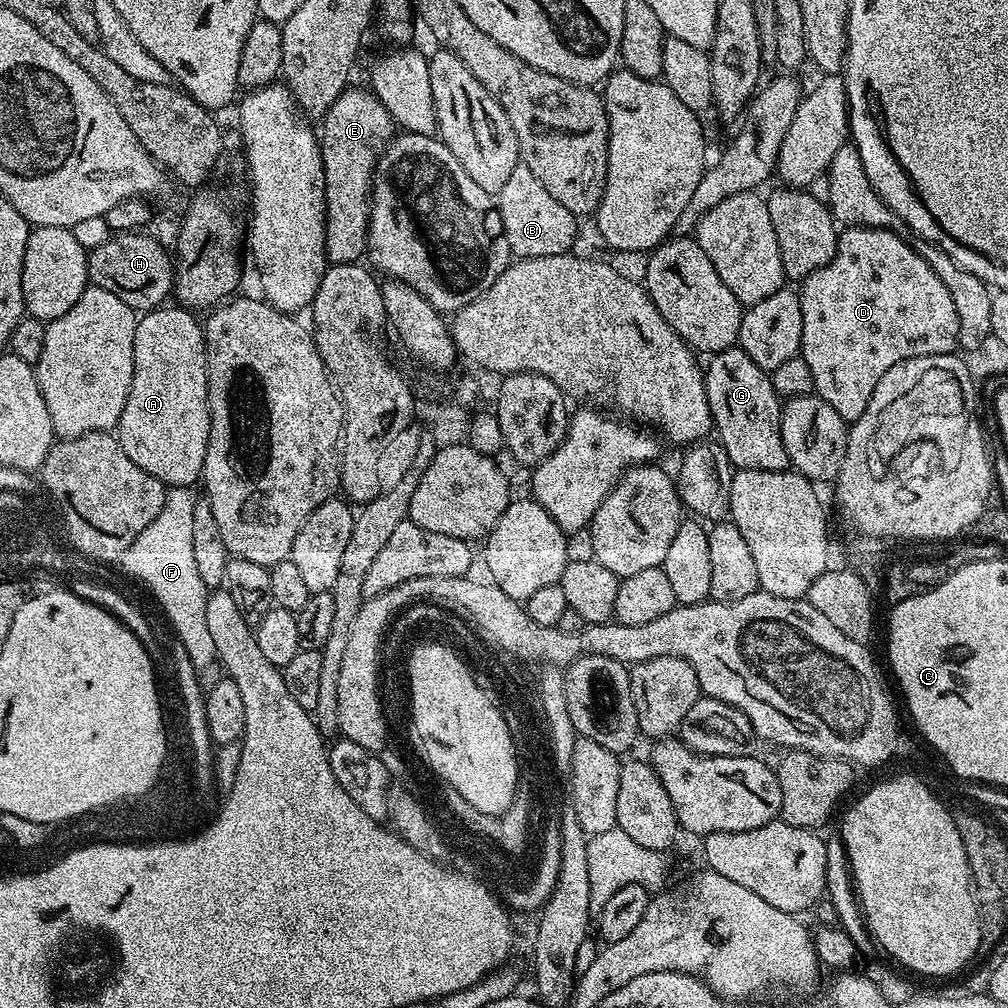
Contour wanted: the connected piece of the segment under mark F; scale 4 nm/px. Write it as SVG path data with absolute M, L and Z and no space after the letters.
M168 488L162 510L124 551L128 569L144 577L155 589L159 611L168 615L173 633L177 630L204 630L206 627L206 602L210 590L202 578L198 578L198 569L194 566L191 533L195 501L192 494L187 488Z

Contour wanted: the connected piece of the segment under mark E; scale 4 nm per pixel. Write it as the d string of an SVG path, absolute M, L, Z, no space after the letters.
M349 86L319 121L318 139L324 159L324 252L329 265L354 264L368 247L368 209L372 174L380 153L394 139L391 114L375 92Z

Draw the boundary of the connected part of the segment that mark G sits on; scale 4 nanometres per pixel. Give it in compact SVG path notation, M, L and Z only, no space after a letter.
M738 346L728 348L725 352L717 352L709 360L712 361L706 364L704 372L706 396L712 410L715 435L718 437L719 444L725 448L733 469L789 471L788 455L786 446L782 444L782 430L780 429L782 400L774 390L771 375L762 371L750 358L750 354L746 354Z

